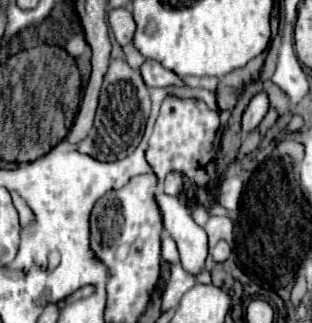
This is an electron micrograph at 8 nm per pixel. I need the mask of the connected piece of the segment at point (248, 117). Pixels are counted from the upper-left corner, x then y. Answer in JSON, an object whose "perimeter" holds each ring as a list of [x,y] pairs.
{"perimeter":[[[261,91],[251,99],[249,107],[243,113],[243,133],[253,131],[261,123],[261,119],[265,117],[267,109],[269,109],[269,99],[267,99],[267,93]]]}

